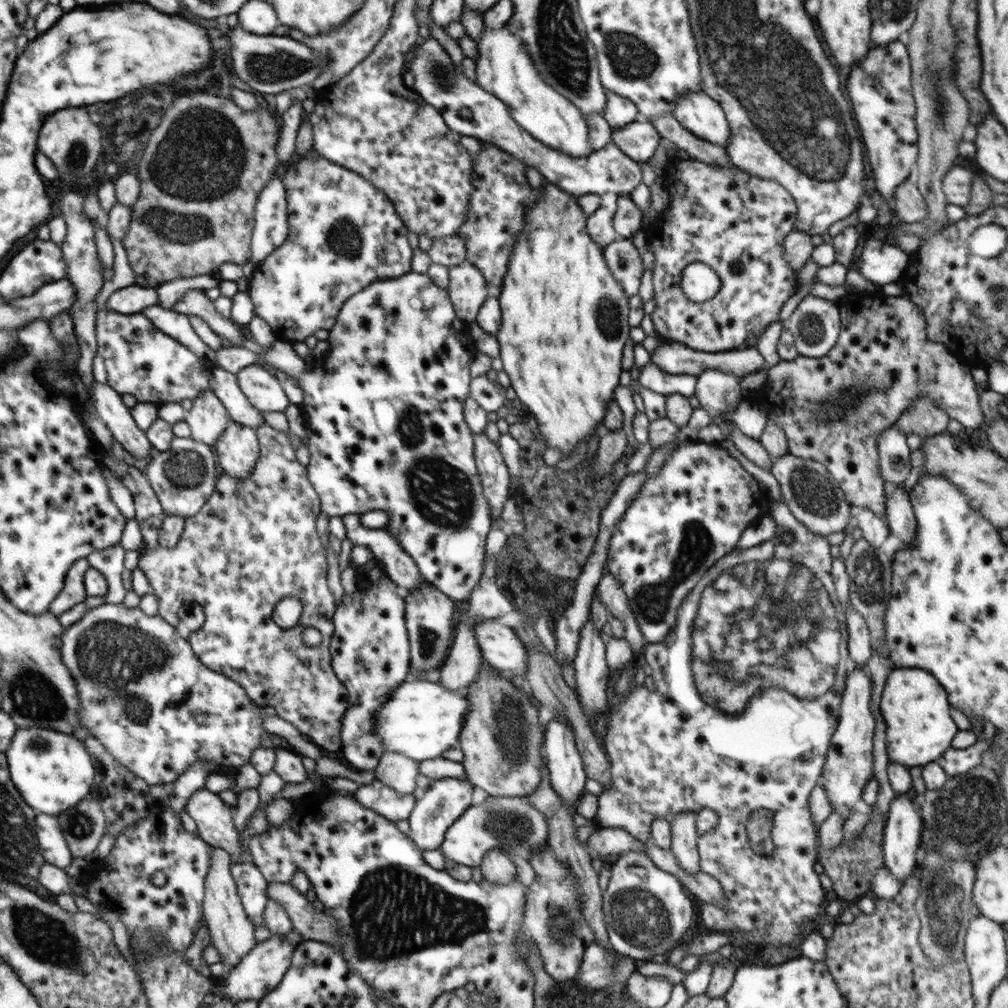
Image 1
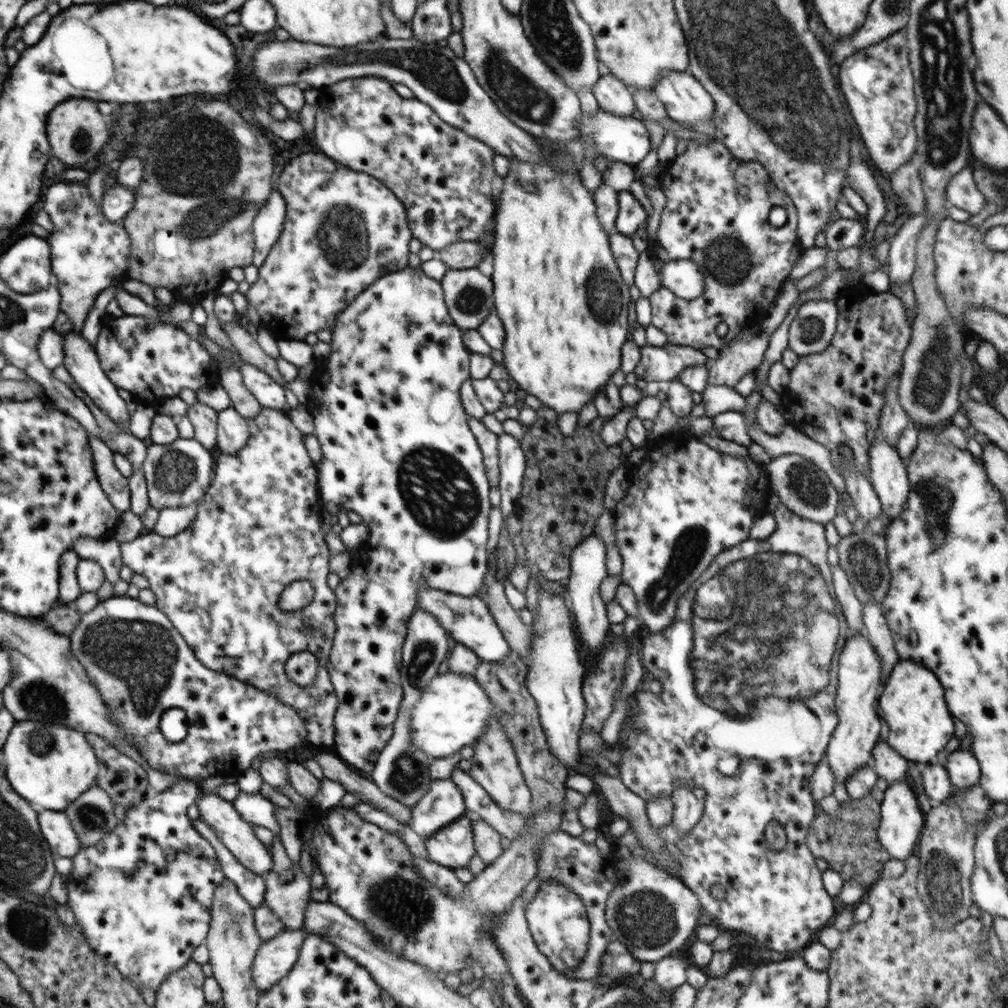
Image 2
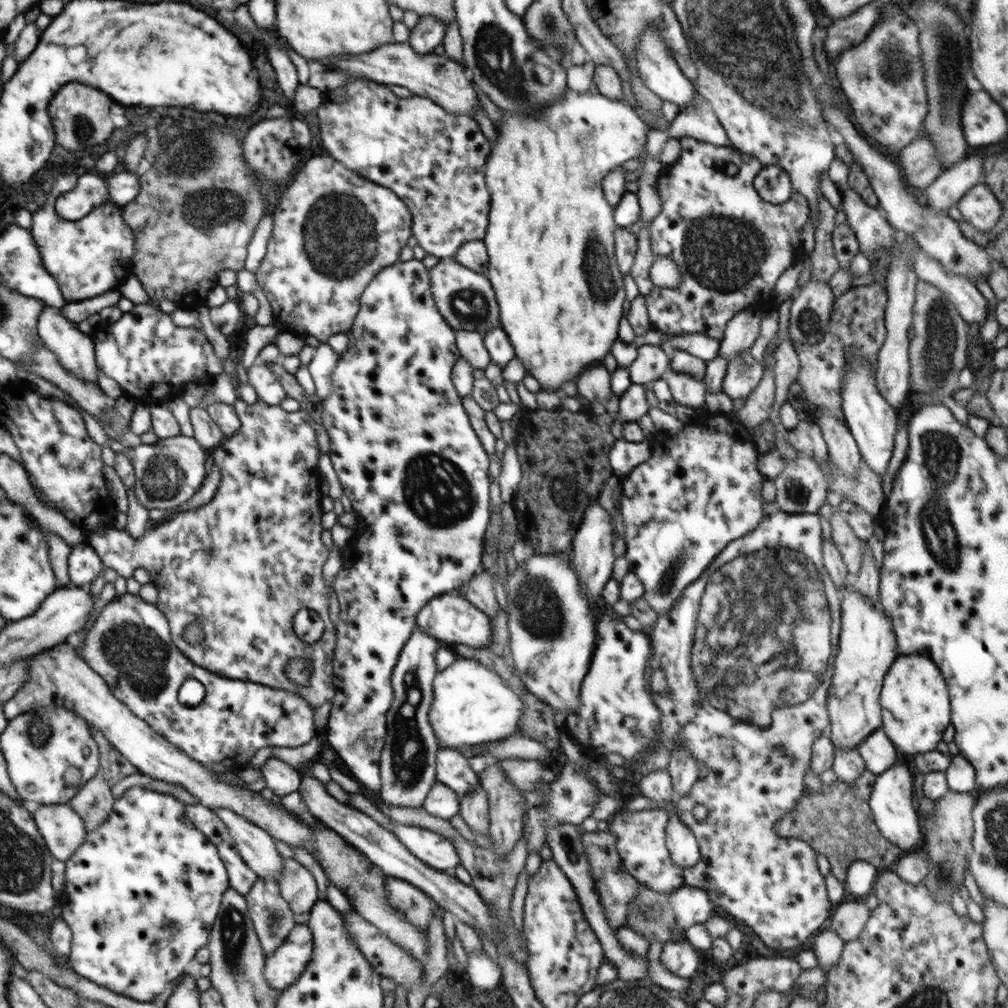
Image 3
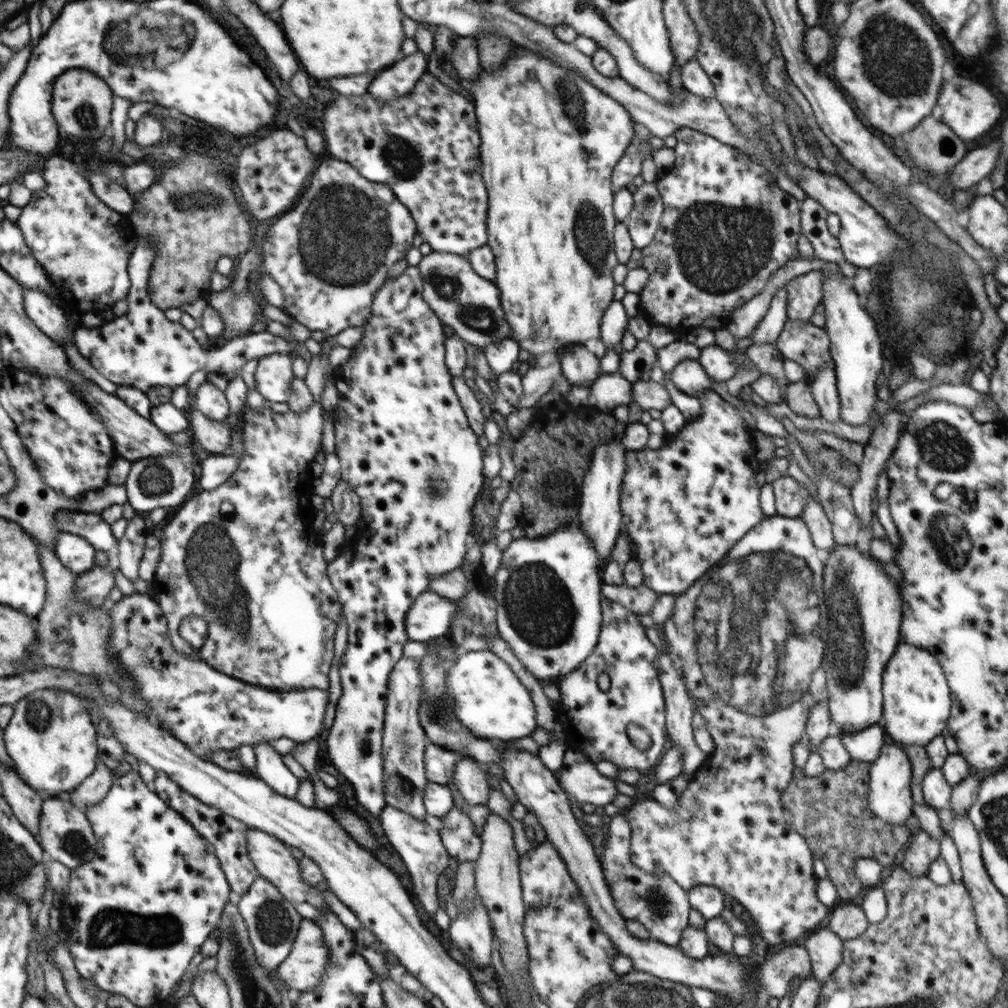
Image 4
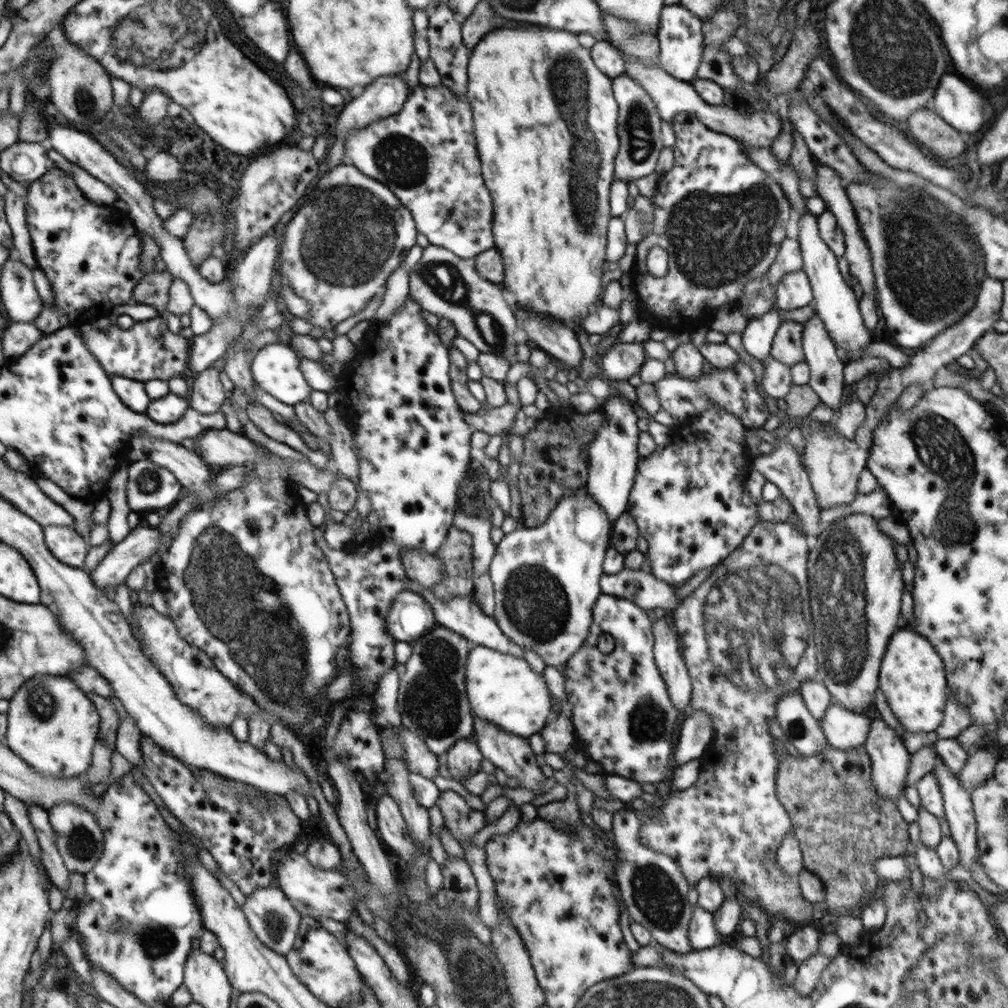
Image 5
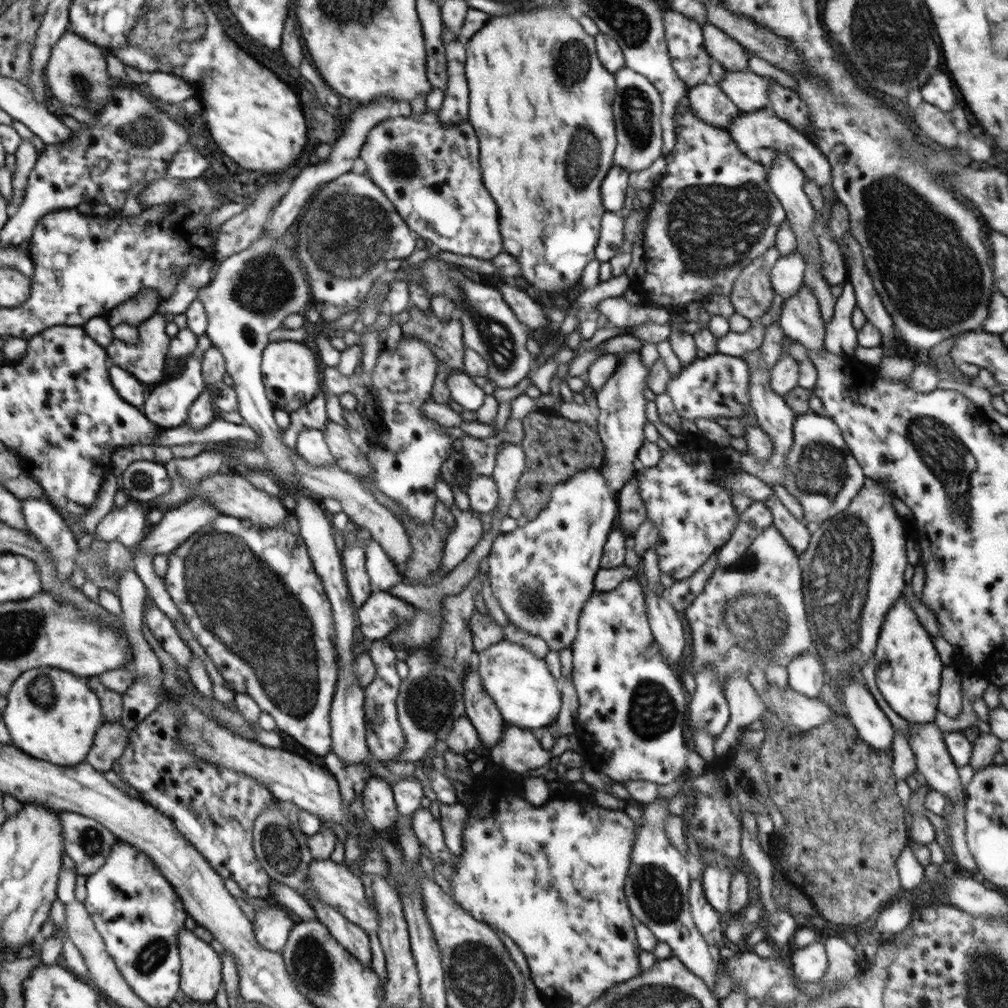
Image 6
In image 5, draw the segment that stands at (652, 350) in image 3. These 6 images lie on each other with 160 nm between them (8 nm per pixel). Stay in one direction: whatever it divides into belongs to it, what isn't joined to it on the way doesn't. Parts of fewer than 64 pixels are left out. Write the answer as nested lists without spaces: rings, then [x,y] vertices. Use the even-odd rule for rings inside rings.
[[[616,343],[599,358],[599,377],[606,376],[612,382],[628,381],[638,374],[646,358],[642,343]]]

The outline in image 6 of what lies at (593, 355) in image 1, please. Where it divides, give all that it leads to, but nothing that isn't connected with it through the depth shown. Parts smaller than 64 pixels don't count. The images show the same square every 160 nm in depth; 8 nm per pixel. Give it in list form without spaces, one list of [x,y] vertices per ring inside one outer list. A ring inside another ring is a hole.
[[[553,4],[541,6],[533,12],[522,14],[506,14],[492,16],[489,21],[465,44],[467,54],[465,60],[465,75],[469,88],[468,122],[474,128],[479,140],[479,163],[483,174],[484,186],[498,206],[499,231],[503,240],[503,249],[511,254],[520,265],[520,275],[524,276],[530,286],[542,292],[558,294],[568,292],[581,282],[581,276],[586,264],[595,259],[595,248],[599,241],[601,220],[607,211],[602,202],[601,186],[606,173],[613,166],[617,134],[613,119],[613,100],[616,96],[615,73],[608,72],[597,57],[595,38],[590,37],[578,20],[567,10],[568,5]]]

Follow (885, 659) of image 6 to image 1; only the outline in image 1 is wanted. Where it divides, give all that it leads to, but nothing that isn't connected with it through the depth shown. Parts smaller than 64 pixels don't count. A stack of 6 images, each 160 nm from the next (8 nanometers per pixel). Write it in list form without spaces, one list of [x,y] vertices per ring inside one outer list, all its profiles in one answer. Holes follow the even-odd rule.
[[[894,668],[886,679],[879,702],[880,712],[886,723],[886,748],[889,762],[899,762],[908,768],[923,767],[935,762],[951,747],[959,731],[950,717],[946,689],[927,670]]]

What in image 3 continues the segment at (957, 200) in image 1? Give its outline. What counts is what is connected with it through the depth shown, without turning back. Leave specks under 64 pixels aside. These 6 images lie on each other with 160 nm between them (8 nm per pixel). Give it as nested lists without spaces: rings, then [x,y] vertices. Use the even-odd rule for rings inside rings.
[[[984,182],[970,188],[956,205],[963,218],[982,232],[982,236],[988,235],[1002,214],[1000,201]]]

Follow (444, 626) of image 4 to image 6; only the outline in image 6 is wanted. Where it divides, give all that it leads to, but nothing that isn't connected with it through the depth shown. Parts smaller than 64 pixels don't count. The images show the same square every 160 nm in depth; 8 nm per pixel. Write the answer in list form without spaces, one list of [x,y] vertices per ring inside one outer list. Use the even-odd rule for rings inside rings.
[[[373,590],[358,610],[362,634],[374,641],[386,639],[389,632],[396,630],[401,622],[414,617],[417,609],[408,603],[386,591]]]

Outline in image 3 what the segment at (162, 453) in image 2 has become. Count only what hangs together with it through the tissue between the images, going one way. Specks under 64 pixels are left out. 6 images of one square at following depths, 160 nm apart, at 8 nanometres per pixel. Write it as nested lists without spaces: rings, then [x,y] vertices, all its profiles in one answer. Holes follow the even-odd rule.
[[[182,434],[158,439],[157,442],[136,447],[118,446],[116,453],[124,454],[133,467],[137,499],[148,509],[169,510],[190,500],[201,488],[207,476],[206,449],[194,437]]]

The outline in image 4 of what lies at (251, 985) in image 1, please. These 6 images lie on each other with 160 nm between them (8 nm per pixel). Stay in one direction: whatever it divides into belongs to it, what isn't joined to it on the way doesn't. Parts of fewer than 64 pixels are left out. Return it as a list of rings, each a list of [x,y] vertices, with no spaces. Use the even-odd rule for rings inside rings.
[[[302,919],[290,954],[277,966],[277,975],[294,993],[311,991],[321,983],[329,960],[321,926]]]

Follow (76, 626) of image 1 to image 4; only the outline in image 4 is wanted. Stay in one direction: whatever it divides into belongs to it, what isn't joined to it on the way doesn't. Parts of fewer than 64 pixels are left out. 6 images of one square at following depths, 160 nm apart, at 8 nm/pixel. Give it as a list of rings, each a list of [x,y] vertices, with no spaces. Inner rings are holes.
[[[133,593],[131,595],[124,595],[120,602],[110,604],[110,613],[113,619],[113,632],[112,632],[112,645],[109,646],[109,651],[111,654],[117,658],[121,670],[125,670],[129,674],[130,678],[134,678],[137,681],[137,698],[143,700],[145,704],[149,704],[149,710],[151,714],[157,716],[157,720],[161,724],[165,724],[169,728],[169,732],[174,735],[180,742],[183,742],[196,756],[201,759],[210,761],[211,754],[217,752],[217,750],[234,750],[238,749],[244,744],[248,746],[254,746],[260,741],[273,741],[274,739],[284,739],[289,738],[294,742],[303,743],[313,739],[316,735],[320,735],[323,732],[323,720],[324,712],[326,710],[326,704],[328,704],[329,693],[325,690],[320,690],[319,688],[310,688],[301,691],[276,691],[272,689],[267,689],[260,686],[254,686],[238,679],[232,678],[231,676],[226,676],[214,667],[210,666],[207,662],[204,662],[197,654],[197,649],[195,649],[195,654],[182,654],[178,652],[174,647],[173,643],[169,639],[169,630],[167,627],[167,618],[161,610],[161,607],[157,604],[153,597],[148,594]]]

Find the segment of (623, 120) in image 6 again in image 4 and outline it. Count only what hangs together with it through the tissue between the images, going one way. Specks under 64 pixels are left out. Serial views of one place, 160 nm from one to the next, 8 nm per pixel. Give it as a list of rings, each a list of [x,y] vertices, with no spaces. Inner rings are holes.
[[[632,116],[630,122],[634,124],[635,135],[611,174],[614,192],[618,192],[626,184],[630,184],[635,176],[641,174],[644,162],[652,160],[655,152],[648,143],[648,137],[651,135],[650,131],[642,123],[634,121]]]

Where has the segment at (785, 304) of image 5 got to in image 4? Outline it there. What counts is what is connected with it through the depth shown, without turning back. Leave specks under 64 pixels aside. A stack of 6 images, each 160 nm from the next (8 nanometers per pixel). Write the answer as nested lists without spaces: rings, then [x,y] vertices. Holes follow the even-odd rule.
[[[810,271],[787,282],[787,317],[792,321],[810,322],[815,308],[823,299],[823,274]]]

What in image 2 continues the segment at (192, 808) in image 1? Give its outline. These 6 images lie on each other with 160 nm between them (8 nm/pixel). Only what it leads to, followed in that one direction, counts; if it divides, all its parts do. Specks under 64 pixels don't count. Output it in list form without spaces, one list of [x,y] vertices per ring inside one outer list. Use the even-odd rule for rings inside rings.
[[[208,793],[200,795],[196,805],[198,805],[200,811],[199,818],[212,826],[212,830],[218,835],[220,842],[238,859],[238,862],[241,862],[247,870],[258,874],[258,876],[264,877],[270,872],[273,868],[273,856],[271,850],[268,850],[270,846],[266,846],[258,840],[251,824],[240,817],[232,803],[227,802],[217,794]]]

